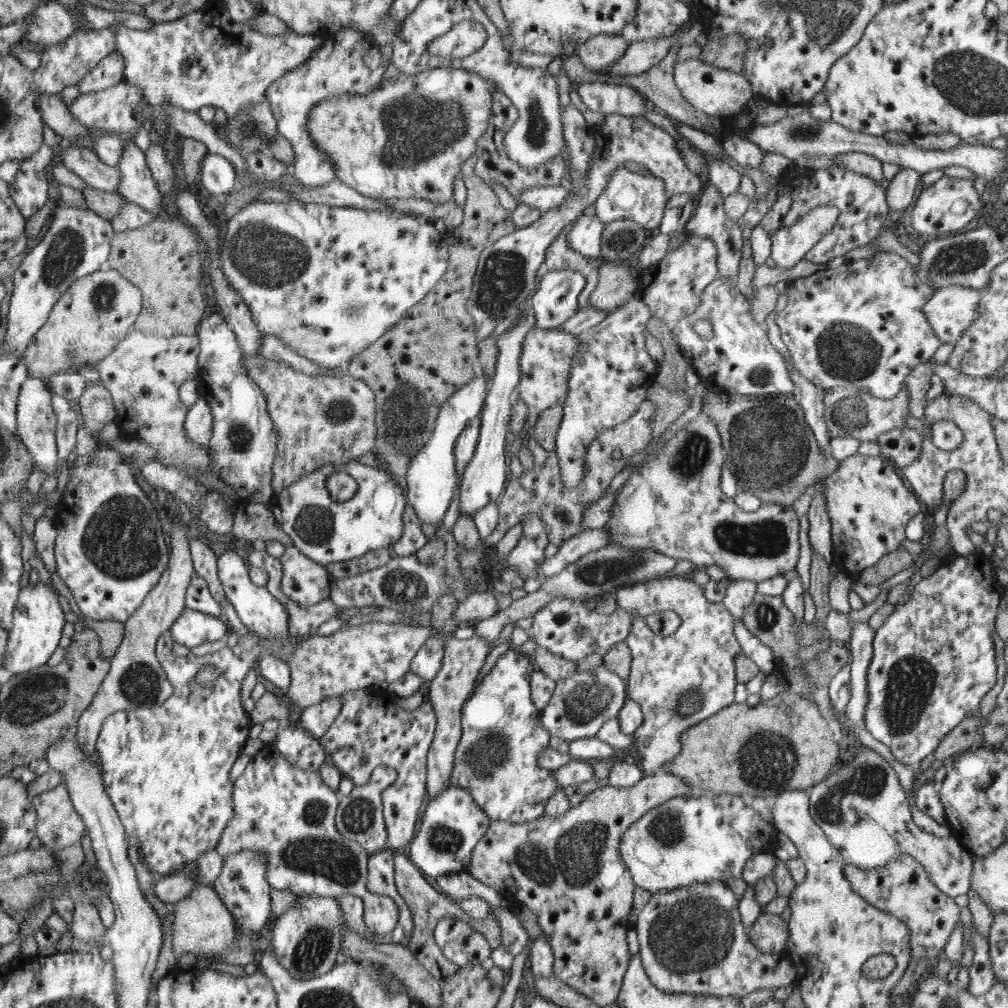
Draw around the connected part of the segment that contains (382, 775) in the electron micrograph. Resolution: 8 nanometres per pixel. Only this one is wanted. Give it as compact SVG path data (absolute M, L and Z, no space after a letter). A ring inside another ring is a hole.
M381 766L375 769L371 782L356 785L339 802L338 814L335 816L337 828L345 837L361 844L363 849L371 856L387 847L387 832L383 818L383 805L381 793L384 788L390 787L397 778L396 772L391 767Z

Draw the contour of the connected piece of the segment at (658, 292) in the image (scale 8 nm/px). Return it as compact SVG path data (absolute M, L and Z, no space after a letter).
M692 234L683 240L682 248L672 250L654 266L639 269L637 298L650 309L651 317L671 325L696 311L702 293L719 274L714 244L706 237Z

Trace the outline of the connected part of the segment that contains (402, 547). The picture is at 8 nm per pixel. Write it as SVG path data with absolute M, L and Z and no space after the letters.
M408 503L404 512L404 535L389 547L390 558L414 555L428 542L422 524L415 508Z

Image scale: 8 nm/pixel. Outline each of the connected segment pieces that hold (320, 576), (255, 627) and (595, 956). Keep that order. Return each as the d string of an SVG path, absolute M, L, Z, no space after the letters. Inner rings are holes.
M294 545L286 546L279 558L283 565L283 593L301 607L309 607L329 596L334 577L325 565L314 562Z
M239 550L228 551L218 556L217 575L223 586L226 598L234 606L242 624L259 636L279 636L290 634L290 615L283 603L268 588L262 588L251 580L243 553Z
M665 772L643 776L640 782L630 788L618 788L610 785L606 787L597 787L597 790L588 795L579 806L571 807L570 810L566 812L566 815L562 817L552 818L543 815L541 818L533 820L532 822L518 824L506 822L504 820L491 821L486 834L480 839L480 842L473 851L470 865L467 867L466 871L479 882L495 888L503 896L512 896L518 899L521 904L527 906L536 914L538 917L538 924L542 929L543 935L548 939L553 950L553 955L555 956L553 974L557 979L560 979L568 986L575 988L578 992L591 998L598 1006L604 1007L609 1004L615 1004L616 1000L619 998L625 972L631 961L631 954L630 951L628 951L628 943L626 942L626 932L632 928L627 918L633 908L632 897L634 889L636 888L626 864L624 864L624 861L620 858L619 844L621 836L625 834L626 830L628 830L636 820L646 815L652 808L656 808L656 806L660 806L660 804L664 804L664 802L668 802L668 800L672 800L672 798L682 798L682 796L684 796L684 798L702 798L704 795L710 794L697 791L692 786L689 786L684 779L680 779L680 777Z

